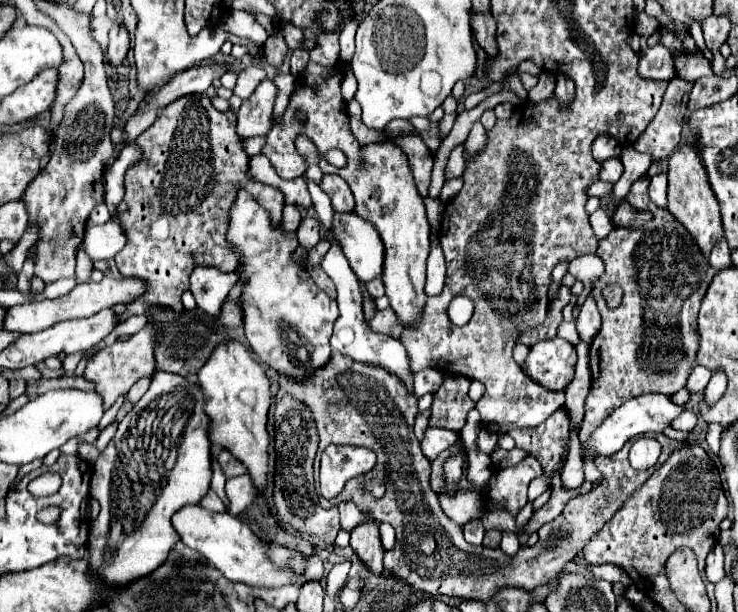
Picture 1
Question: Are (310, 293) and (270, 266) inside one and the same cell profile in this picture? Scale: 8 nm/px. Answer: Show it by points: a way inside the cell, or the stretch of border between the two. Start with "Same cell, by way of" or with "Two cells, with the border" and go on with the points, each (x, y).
Same cell, by way of (281, 294)

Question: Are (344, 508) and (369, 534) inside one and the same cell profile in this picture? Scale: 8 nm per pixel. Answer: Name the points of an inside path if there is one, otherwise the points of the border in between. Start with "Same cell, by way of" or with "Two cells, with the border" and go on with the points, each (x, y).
Two cells, with the border (350, 532), (354, 528), (356, 528), (357, 525), (360, 525), (364, 521), (363, 513)

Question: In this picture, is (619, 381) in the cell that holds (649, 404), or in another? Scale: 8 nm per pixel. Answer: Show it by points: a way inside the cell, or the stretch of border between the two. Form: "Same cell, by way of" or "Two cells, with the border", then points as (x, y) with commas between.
Two cells, with the border (594, 431), (598, 429), (598, 426), (602, 425), (602, 422), (618, 406), (623, 405), (625, 401), (633, 397), (656, 391), (665, 391), (672, 394)

